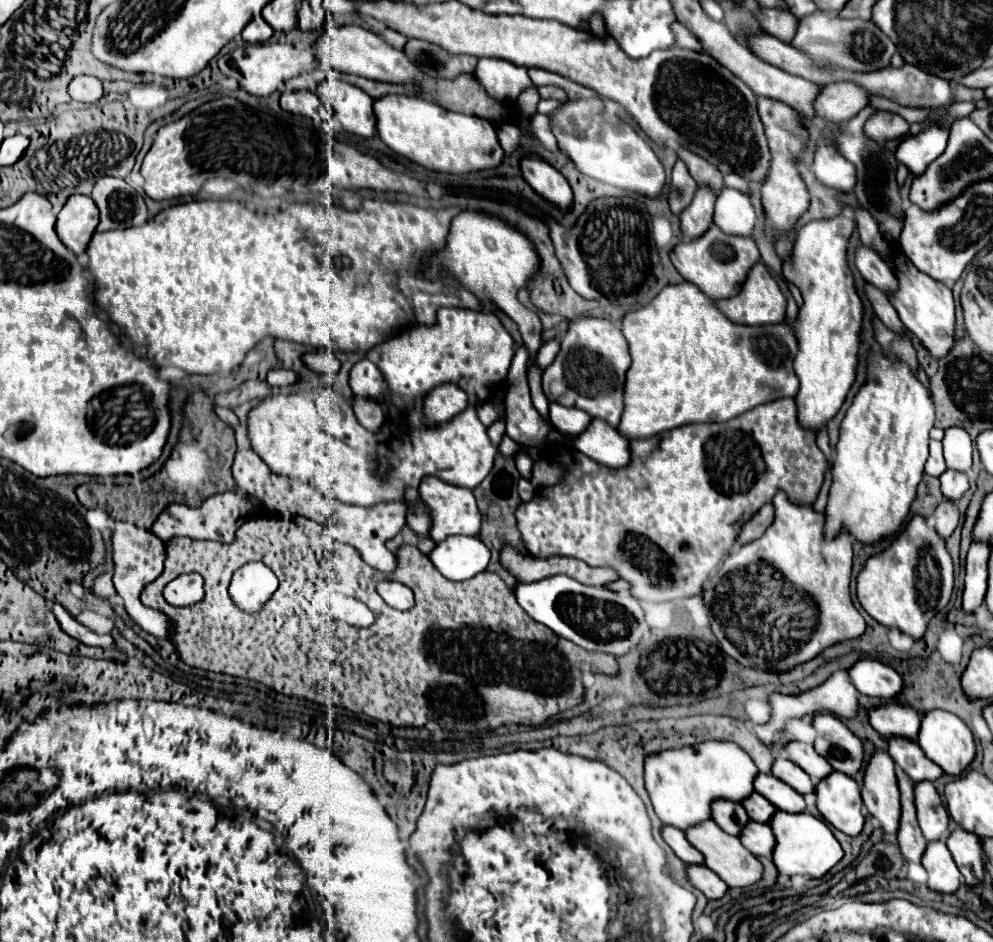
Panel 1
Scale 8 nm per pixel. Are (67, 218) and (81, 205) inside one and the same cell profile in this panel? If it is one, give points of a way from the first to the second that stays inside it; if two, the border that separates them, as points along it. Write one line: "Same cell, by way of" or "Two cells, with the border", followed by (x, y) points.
Same cell, by way of (73, 211)

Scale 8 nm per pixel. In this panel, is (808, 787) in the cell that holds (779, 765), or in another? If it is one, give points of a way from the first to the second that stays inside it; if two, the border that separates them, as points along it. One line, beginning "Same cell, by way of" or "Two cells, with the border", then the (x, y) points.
Same cell, by way of (794, 775)

